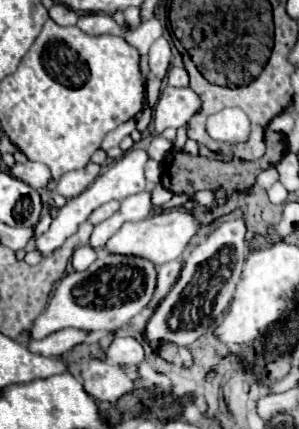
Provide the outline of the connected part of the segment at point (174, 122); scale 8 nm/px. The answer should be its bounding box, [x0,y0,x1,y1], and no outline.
[154,86,200,132]

